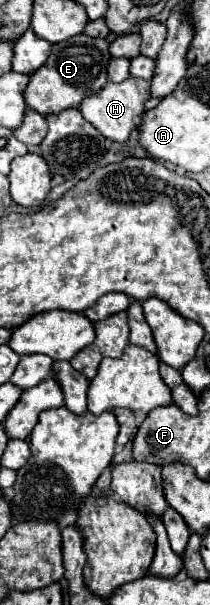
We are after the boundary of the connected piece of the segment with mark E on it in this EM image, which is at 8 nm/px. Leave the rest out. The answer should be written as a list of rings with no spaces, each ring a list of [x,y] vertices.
[[[84,33],[52,45],[52,55],[48,57],[46,65],[42,65],[30,77],[30,85],[24,91],[26,105],[44,117],[62,113],[70,107],[78,107],[86,97],[90,97],[108,83],[106,65],[112,59],[108,47],[110,43],[106,39],[88,37]]]

